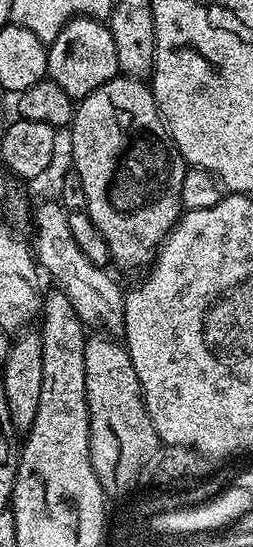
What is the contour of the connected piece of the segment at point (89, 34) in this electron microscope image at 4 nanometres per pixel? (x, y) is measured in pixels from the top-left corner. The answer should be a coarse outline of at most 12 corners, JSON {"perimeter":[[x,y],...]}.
{"perimeter":[[72,18],[49,45],[47,79],[73,100],[117,77],[112,31]]}

